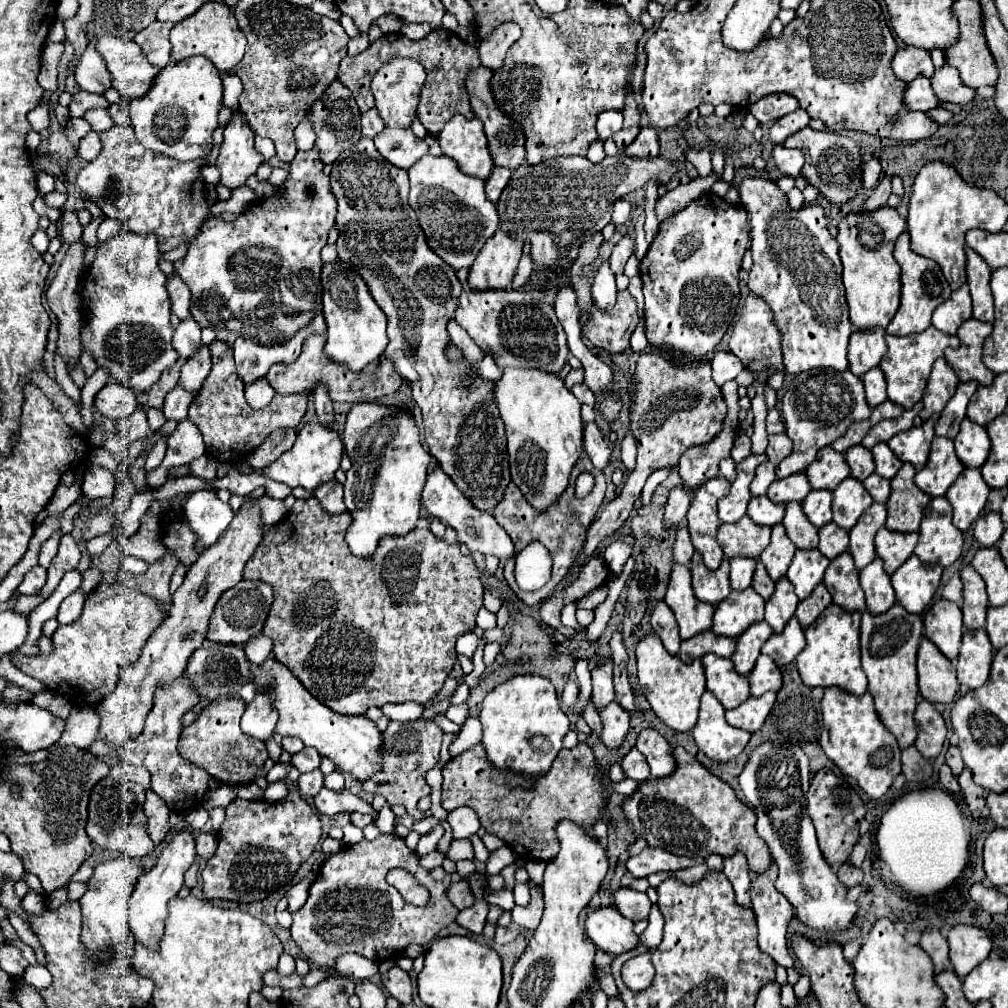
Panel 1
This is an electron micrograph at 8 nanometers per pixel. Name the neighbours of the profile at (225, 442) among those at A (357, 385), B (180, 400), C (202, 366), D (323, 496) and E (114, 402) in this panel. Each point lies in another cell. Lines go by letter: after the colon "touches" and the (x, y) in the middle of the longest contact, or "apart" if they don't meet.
A: touches (291, 393)
B: touches (189, 406)
C: touches (209, 370)
D: apart
E: apart

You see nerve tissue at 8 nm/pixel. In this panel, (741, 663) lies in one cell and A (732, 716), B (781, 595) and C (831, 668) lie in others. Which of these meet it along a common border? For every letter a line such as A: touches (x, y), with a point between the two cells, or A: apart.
A: apart
B: touches (769, 626)
C: apart

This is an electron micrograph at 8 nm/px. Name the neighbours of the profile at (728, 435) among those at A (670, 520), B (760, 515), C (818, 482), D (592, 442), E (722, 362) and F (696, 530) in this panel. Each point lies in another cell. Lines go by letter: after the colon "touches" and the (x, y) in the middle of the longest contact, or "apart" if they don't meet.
A: touches (686, 488)
B: apart
C: apart
D: apart
E: touches (726, 382)
F: touches (705, 482)

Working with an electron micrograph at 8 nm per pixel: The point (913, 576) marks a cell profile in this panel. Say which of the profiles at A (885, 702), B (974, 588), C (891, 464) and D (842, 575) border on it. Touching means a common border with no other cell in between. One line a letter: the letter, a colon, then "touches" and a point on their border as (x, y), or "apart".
A: touches (907, 610)
B: apart
C: apart
D: apart

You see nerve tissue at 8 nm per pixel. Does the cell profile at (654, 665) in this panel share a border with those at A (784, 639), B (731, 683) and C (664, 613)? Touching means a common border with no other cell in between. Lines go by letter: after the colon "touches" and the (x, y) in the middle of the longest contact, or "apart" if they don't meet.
A: apart
B: touches (704, 673)
C: touches (663, 645)

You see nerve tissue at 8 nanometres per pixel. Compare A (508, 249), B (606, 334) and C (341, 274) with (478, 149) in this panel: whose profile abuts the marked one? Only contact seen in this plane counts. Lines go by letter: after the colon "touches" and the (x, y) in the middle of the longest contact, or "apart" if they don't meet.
A: apart
B: apart
C: apart

